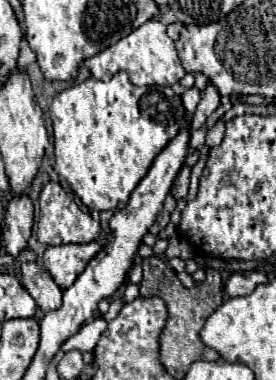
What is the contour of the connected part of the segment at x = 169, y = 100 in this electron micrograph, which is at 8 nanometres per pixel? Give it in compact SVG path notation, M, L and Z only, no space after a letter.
M119 71L111 81L99 81L89 77L87 81L61 91L51 107L53 137L55 137L55 171L67 179L75 195L97 211L121 209L127 205L131 191L147 175L155 157L163 147L187 125L181 97L171 87L137 87L129 81L125 71Z

